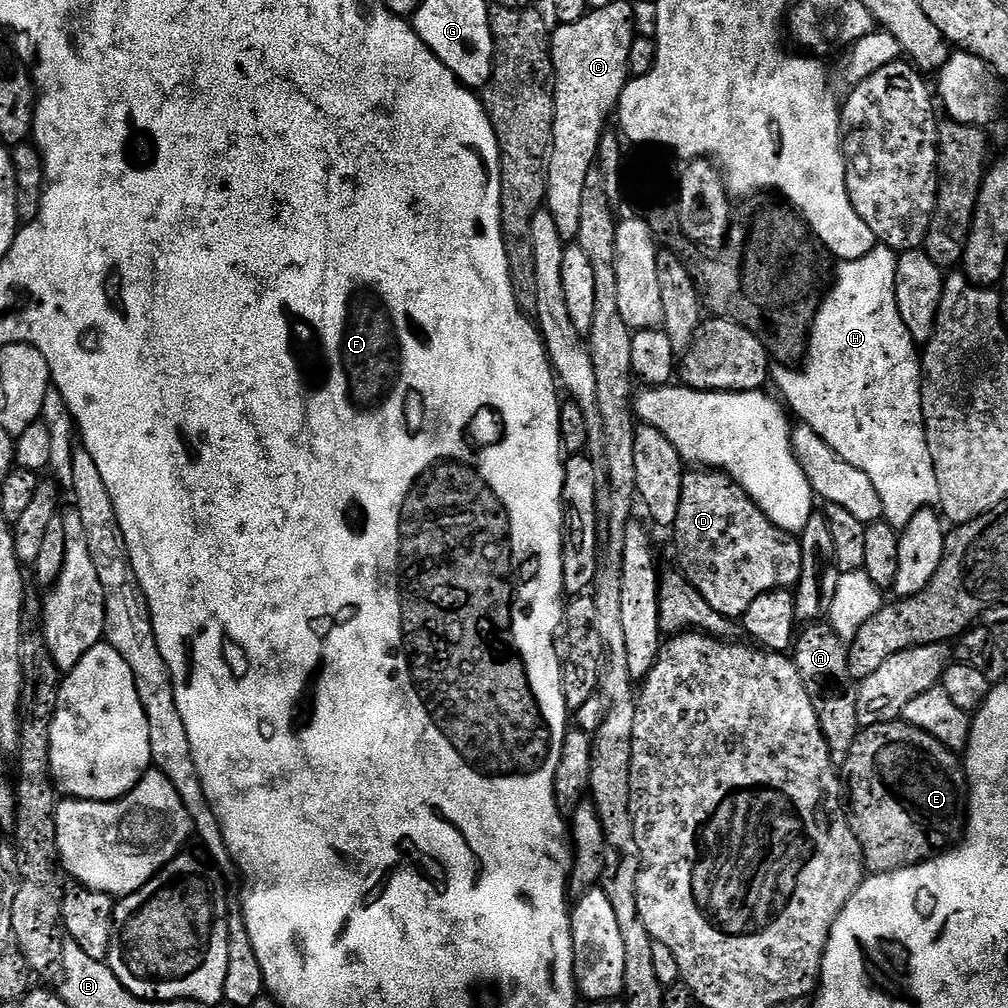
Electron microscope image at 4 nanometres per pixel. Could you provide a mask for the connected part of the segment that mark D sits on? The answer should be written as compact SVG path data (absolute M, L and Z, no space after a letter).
M719 470L685 471L684 477L682 478L682 498L678 502L678 518L674 525L674 533L675 532L676 556L680 559L680 564L678 564L679 571L683 573L685 579L698 590L698 593L702 594L706 602L708 602L718 614L731 618L743 617L744 612L750 610L750 602L754 602L754 598L758 598L767 592L772 592L775 588L795 589L796 584L800 581L800 575L802 574L802 550L800 549L799 539L797 539L793 533L784 532L778 526L774 526L774 522L770 522L770 518L766 518L763 510L749 498L746 490L742 490L742 486L738 486L738 482L731 480L725 472Z

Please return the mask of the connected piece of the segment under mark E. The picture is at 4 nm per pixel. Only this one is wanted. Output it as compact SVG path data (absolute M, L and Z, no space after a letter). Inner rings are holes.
M893 722L863 729L848 752L842 772L846 777L846 800L852 803L848 821L862 846L864 867L869 873L893 872L919 864L937 850L947 849L963 833L968 778L961 757L920 728Z

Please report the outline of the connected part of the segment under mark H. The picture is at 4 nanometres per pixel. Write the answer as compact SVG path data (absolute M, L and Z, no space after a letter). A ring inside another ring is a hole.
M877 246L870 250L870 254L866 254L857 260L845 260L835 269L834 283L827 289L824 301L821 302L820 309L816 311L816 317L810 329L808 351L802 364L804 372L796 372L800 370L780 370L777 376L775 373L774 384L776 380L777 386L780 387L781 393L779 392L779 395L782 397L783 403L787 405L791 415L799 423L810 426L810 430L814 430L814 434L818 434L818 438L822 438L822 442L826 442L826 446L830 446L830 450L834 450L846 462L850 462L850 466L858 466L858 470L862 470L869 476L870 482L874 482L874 490L878 490L878 498L882 498L883 519L893 528L903 530L910 522L910 518L914 518L914 514L918 514L924 508L939 505L940 491L938 490L938 478L934 470L934 462L930 458L930 446L926 438L926 430L924 429L922 382L920 381L922 356L918 351L916 341L910 334L910 330L906 330L906 322L902 322L902 314L898 314L898 298L896 297L897 259L898 254L893 248Z

